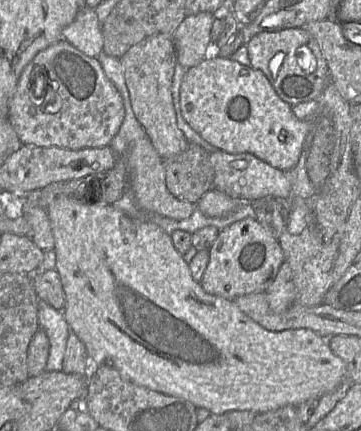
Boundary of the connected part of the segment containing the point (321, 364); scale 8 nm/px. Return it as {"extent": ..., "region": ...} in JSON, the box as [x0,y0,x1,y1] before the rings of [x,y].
{"extent":[45,195,345,415],"region":[[[66,195],[56,197],[45,211],[54,237],[55,270],[59,274],[65,294],[63,316],[71,331],[85,345],[93,367],[108,365],[116,369],[124,379],[132,384],[185,399],[195,407],[205,408],[211,414],[217,415],[224,415],[234,410],[248,410],[258,414],[286,405],[297,406],[310,399],[318,400],[323,395],[336,390],[344,382],[345,364],[332,352],[327,338],[303,328],[280,332],[266,330],[242,313],[233,301],[206,293],[190,274],[189,258],[176,250],[170,236],[155,223],[144,217],[129,216],[111,204],[91,204]]]}

